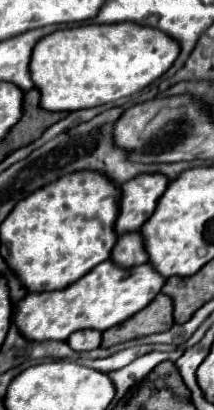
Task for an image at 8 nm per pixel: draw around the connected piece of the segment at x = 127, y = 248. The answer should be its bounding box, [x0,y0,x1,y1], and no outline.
[112,231,148,265]

